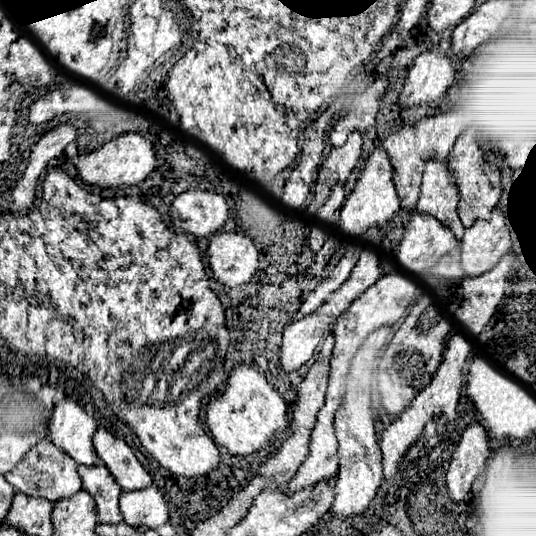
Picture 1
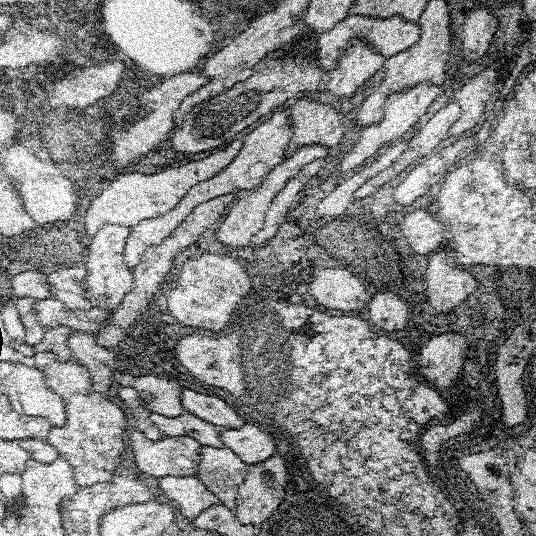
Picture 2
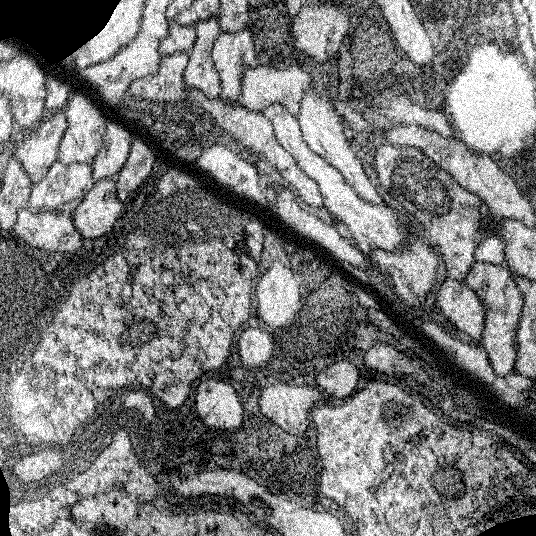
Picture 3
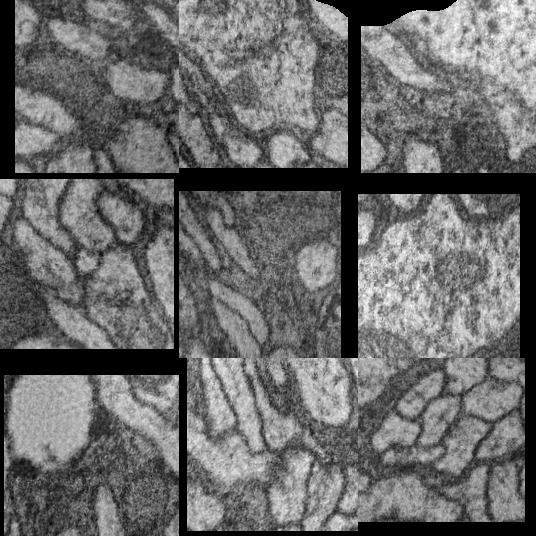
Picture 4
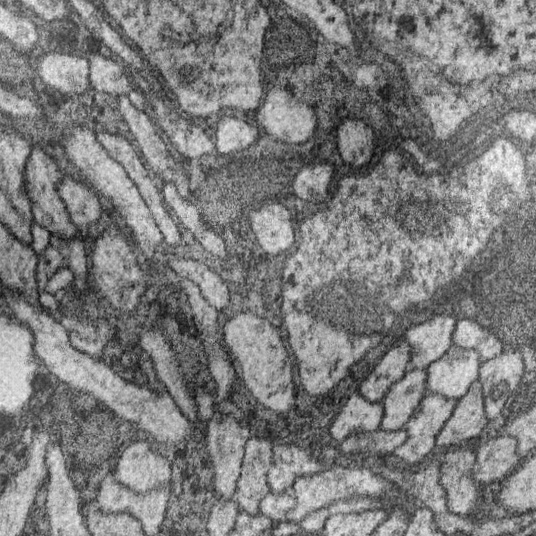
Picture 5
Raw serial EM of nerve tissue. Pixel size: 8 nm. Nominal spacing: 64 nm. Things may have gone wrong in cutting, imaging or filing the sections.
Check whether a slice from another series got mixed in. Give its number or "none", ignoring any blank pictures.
none

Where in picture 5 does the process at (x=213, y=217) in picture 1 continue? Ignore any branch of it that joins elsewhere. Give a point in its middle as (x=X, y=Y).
(x=313, y=183)

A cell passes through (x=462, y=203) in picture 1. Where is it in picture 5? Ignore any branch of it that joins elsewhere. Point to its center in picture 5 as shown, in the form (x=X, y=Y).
(x=5, y=175)

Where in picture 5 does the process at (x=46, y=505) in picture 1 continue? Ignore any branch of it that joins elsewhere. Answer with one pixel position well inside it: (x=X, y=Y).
(x=468, y=421)

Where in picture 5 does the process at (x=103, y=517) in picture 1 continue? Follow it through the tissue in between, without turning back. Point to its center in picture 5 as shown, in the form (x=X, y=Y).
(x=400, y=404)

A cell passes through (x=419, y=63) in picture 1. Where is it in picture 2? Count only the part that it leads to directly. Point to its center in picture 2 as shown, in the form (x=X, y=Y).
(x=479, y=27)

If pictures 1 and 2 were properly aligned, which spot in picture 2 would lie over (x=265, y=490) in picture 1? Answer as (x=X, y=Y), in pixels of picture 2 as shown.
(x=131, y=293)

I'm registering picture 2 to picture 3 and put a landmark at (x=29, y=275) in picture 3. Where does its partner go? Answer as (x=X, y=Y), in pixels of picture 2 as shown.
(x=302, y=514)

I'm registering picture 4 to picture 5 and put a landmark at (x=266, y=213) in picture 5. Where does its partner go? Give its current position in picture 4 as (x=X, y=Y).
(x=314, y=255)

